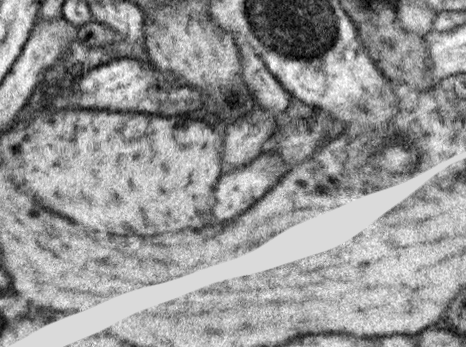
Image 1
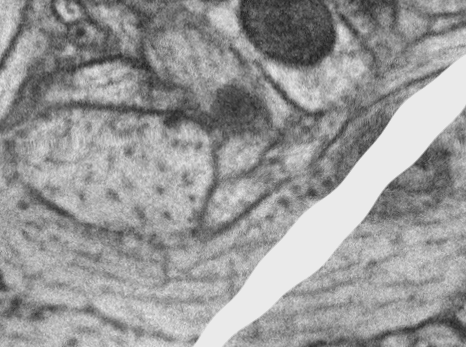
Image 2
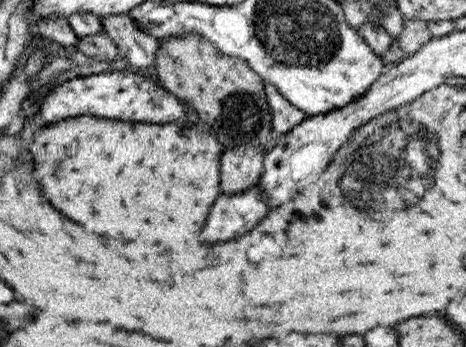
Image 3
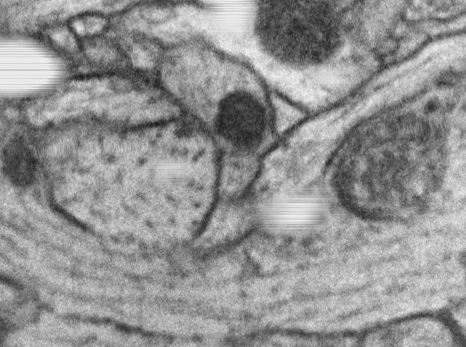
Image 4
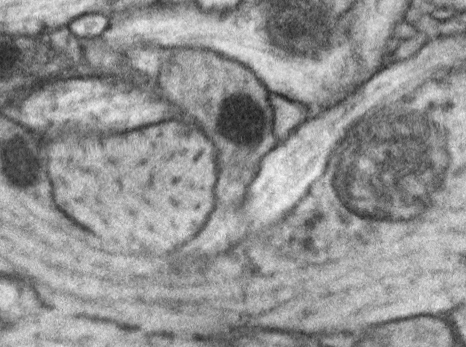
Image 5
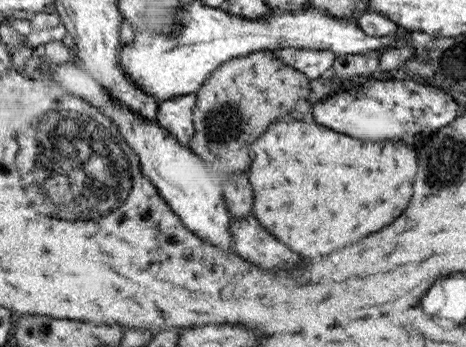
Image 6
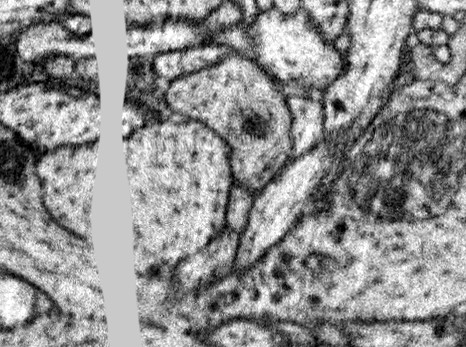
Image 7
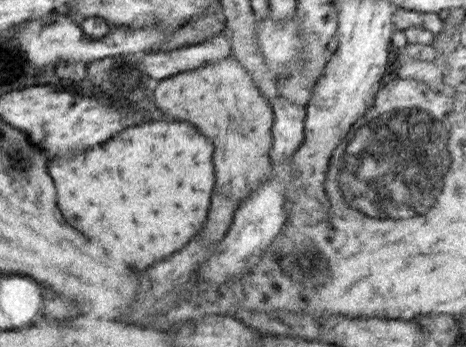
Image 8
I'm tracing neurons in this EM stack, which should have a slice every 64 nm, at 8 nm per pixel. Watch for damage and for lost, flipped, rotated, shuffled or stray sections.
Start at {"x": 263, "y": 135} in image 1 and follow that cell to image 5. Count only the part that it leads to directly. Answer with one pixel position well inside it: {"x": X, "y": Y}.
{"x": 230, "y": 190}

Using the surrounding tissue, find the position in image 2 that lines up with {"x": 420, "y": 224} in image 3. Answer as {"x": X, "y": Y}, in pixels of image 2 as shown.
{"x": 431, "y": 234}

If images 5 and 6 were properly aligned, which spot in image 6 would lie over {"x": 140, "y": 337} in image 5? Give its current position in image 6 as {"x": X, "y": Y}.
{"x": 325, "y": 337}

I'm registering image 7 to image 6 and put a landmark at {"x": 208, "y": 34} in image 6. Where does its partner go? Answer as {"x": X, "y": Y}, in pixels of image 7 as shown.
{"x": 264, "y": 34}

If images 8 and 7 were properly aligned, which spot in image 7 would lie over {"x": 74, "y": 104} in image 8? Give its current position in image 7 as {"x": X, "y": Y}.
{"x": 62, "y": 104}

